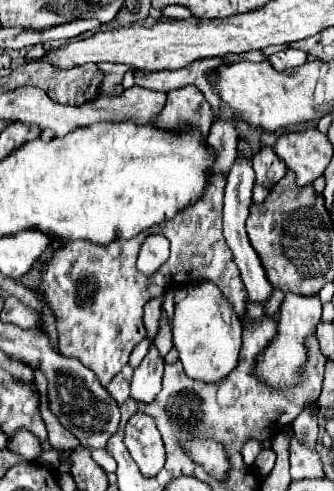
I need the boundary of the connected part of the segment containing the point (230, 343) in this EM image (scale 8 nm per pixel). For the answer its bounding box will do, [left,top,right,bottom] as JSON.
[174,282,242,382]

